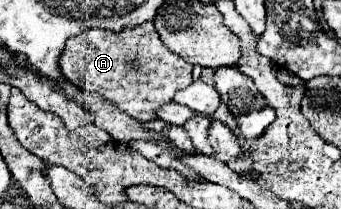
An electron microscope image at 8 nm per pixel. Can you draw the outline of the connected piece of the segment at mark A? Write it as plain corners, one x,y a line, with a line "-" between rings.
153,22
137,28
125,28
115,34
109,30
91,28
67,40
59,60
63,76
75,86
99,94
117,110
123,110
135,120
153,120
155,110
173,100
177,90
191,84
193,64
173,54
159,38

